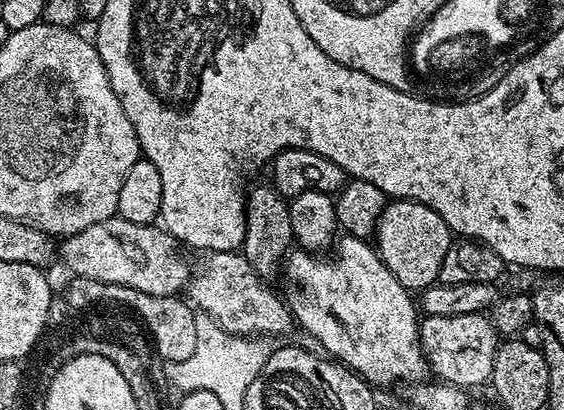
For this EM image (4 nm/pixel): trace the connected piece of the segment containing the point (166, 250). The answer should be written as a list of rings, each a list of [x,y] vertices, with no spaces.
[[[116,214],[66,237],[61,244],[61,260],[63,256],[63,264],[72,277],[84,276],[102,284],[129,286],[154,296],[174,296],[181,292],[182,286],[184,289],[189,276],[179,251],[175,237],[162,227],[129,222]]]

